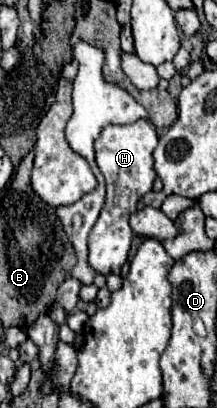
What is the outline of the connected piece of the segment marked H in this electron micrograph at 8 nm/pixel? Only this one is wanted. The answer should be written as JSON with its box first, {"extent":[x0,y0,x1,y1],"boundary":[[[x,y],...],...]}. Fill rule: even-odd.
{"extent":[88,121,158,275],"boundary":[[[136,121],[136,123],[130,123],[130,125],[108,125],[100,137],[96,139],[94,147],[96,147],[96,163],[106,179],[106,205],[96,221],[96,225],[92,227],[92,233],[90,233],[90,239],[88,239],[88,249],[90,249],[90,265],[102,273],[102,275],[108,275],[110,271],[112,273],[120,273],[122,265],[126,263],[128,259],[128,251],[130,251],[130,243],[132,243],[132,227],[128,223],[128,217],[132,211],[136,211],[136,205],[138,201],[152,189],[152,183],[156,179],[156,171],[154,171],[154,161],[152,161],[152,151],[156,149],[156,143],[158,143],[158,137],[156,137],[156,129],[150,121]]]}

